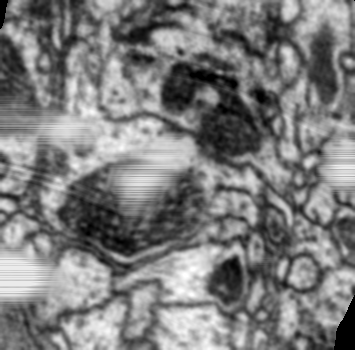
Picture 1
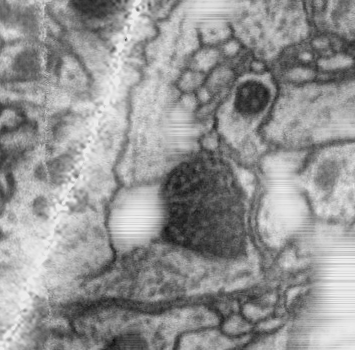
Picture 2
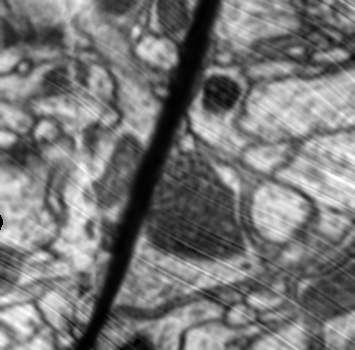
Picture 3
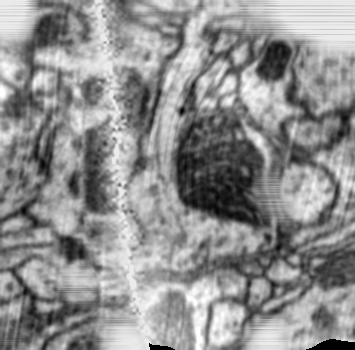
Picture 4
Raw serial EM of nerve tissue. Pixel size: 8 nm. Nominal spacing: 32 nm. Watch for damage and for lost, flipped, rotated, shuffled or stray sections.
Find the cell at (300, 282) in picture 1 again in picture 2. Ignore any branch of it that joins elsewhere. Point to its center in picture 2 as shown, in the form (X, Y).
(215, 32)

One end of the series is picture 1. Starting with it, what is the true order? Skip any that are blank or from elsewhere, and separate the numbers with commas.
1, 4, 3, 2

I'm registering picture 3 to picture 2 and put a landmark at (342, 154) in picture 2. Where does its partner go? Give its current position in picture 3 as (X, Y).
(323, 147)

